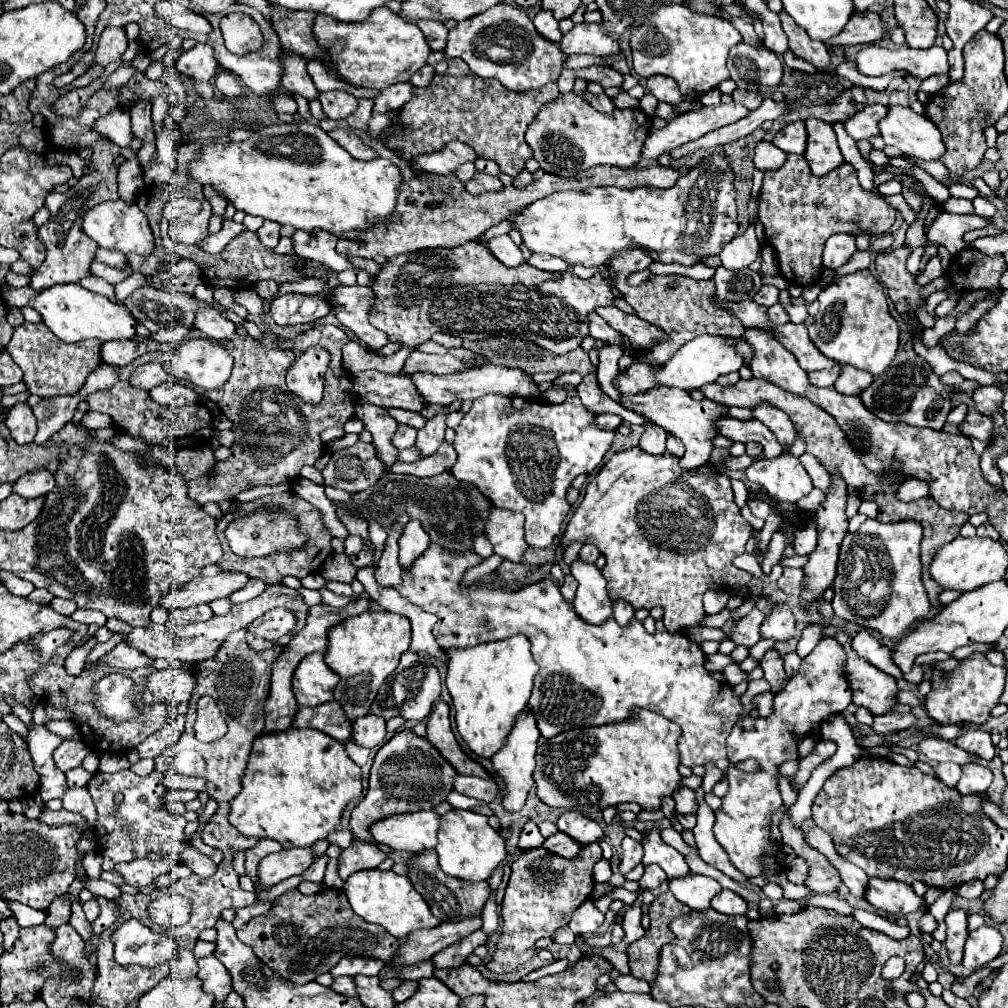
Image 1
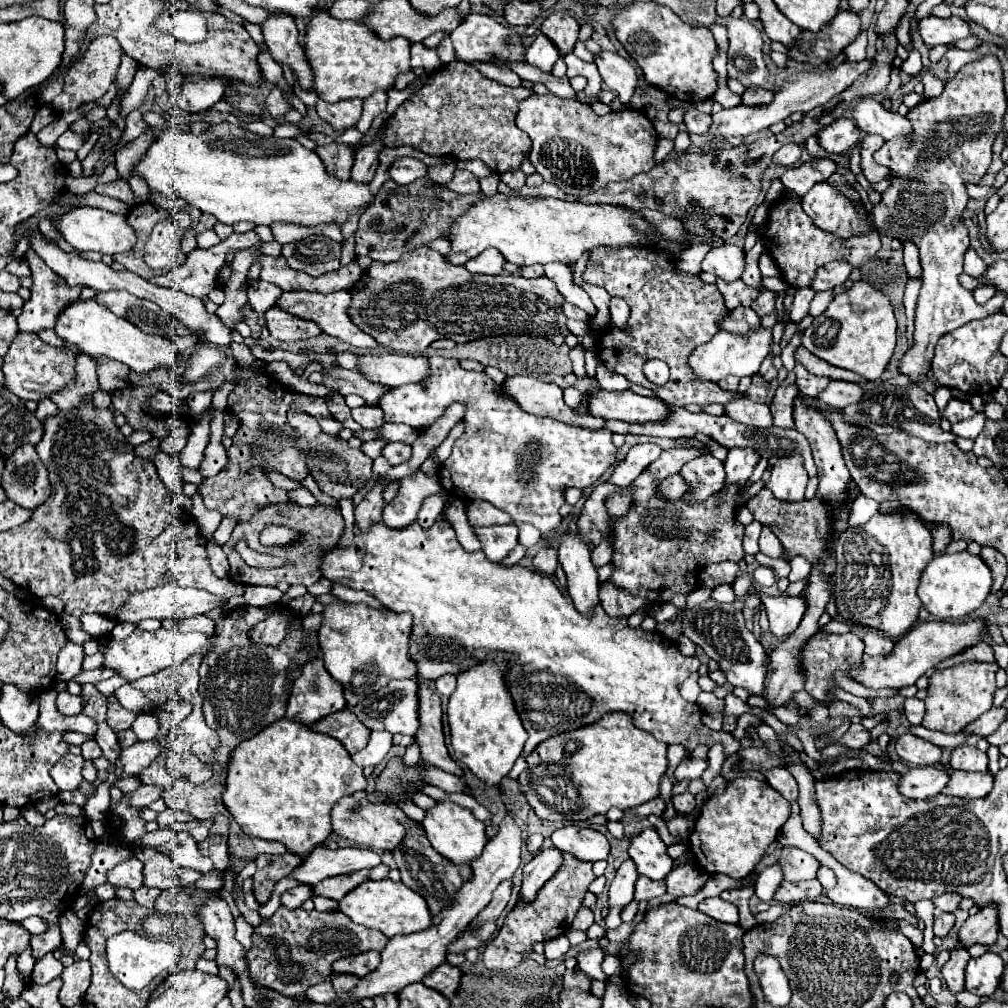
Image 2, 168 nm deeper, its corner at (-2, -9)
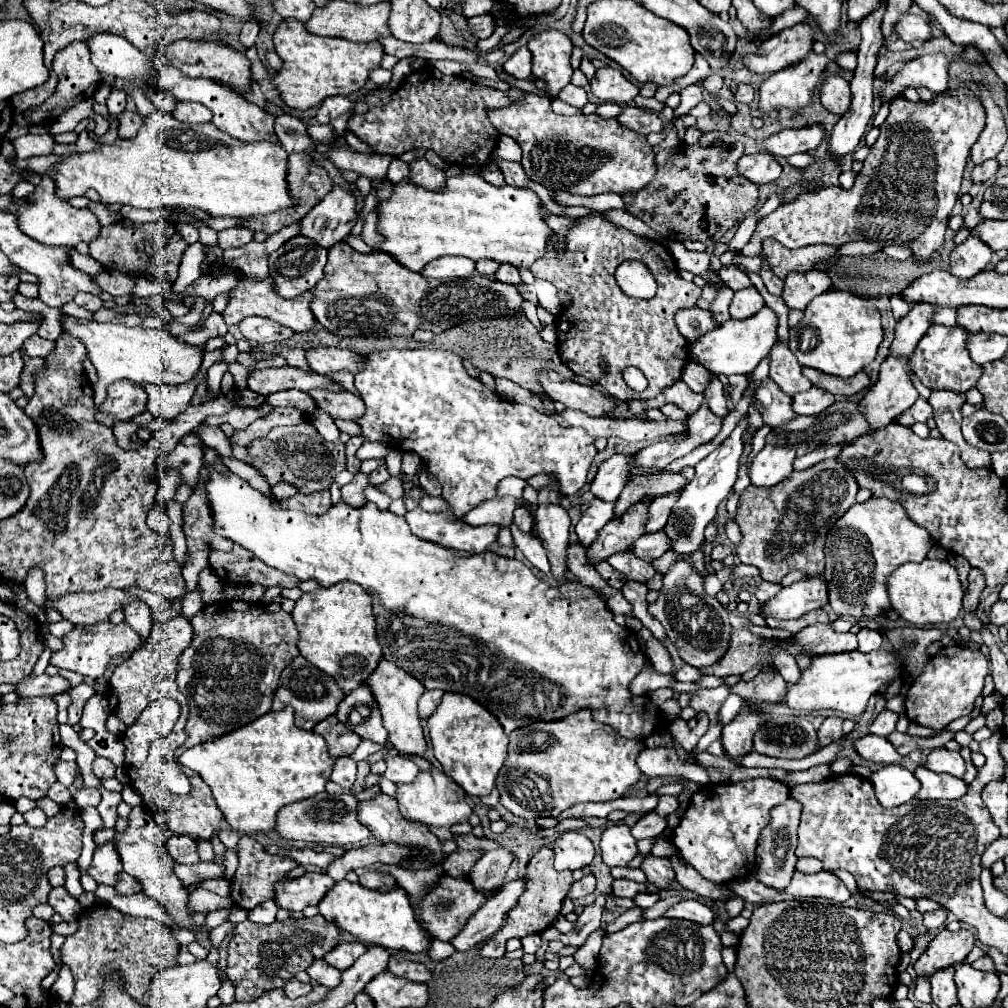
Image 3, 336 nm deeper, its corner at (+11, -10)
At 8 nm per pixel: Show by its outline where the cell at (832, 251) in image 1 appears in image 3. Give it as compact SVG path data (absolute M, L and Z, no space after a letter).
M805 272L805 274L789 274L785 278L785 286L783 286L783 302L793 310L805 310L809 300L827 292L831 288L831 278L825 272Z

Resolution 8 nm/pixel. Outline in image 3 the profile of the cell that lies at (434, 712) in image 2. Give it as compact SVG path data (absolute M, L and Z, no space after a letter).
M381 660L377 670L365 680L365 686L373 690L373 696L377 698L377 706L381 710L383 726L389 734L389 744L401 752L401 754L423 754L425 752L425 736L421 728L421 720L417 716L417 702L421 694L425 692L425 686L409 676L405 670L393 666L387 660Z

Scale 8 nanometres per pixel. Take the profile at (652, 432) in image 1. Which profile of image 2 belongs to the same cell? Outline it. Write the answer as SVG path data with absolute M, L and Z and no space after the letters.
M642 443L642 445L632 447L628 455L620 461L620 465L614 469L610 481L620 487L630 485L660 455L662 455L662 449L654 443Z

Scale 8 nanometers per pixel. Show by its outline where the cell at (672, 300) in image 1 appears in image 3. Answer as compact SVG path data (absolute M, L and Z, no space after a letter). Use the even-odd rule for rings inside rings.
M591 212L579 218L577 224L571 226L571 230L565 234L565 254L557 254L555 250L555 242L557 242L557 234L553 234L553 238L549 238L549 254L545 254L545 258L533 262L533 266L529 268L531 274L535 278L541 280L549 280L559 292L567 292L571 296L571 304L565 306L561 310L561 314L557 316L555 324L557 324L557 352L559 358L565 366L569 366L575 374L585 376L589 380L597 380L607 394L613 400L621 400L621 402L629 402L629 400L649 400L655 398L657 394L661 394L667 386L675 384L677 380L681 380L681 372L683 366L689 360L689 342L685 338L681 338L681 334L677 332L675 326L675 312L681 308L691 308L695 306L697 298L701 296L701 288L697 288L693 282L685 282L681 280L677 274L677 264L673 260L673 256L669 254L667 246L663 246L657 240L651 238L641 238L613 222L609 222L605 218L603 212ZM625 260L641 260L649 266L649 270L653 272L659 288L655 298L651 300L637 300L637 298L627 298L621 288L617 288L615 282L615 270L621 262ZM605 358L611 364L609 372L603 372L599 368L599 360ZM625 368L639 368L643 372L643 376L647 378L647 388L643 392L635 392L631 390L625 380L623 380L623 370Z

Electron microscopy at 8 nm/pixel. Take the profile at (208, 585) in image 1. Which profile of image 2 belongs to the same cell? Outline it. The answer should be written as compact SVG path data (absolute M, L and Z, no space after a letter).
M166 585L166 587L156 587L156 589L148 589L142 593L134 593L132 597L128 597L128 603L122 607L122 611L118 613L120 621L132 621L132 623L140 623L142 619L188 619L188 617L196 617L196 615L204 615L216 607L220 607L224 601L224 597L218 597L214 593L206 593L202 589L182 589L178 585Z

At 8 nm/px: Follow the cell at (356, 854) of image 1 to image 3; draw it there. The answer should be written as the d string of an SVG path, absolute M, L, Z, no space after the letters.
M307 872L301 878L287 878L275 886L275 902L289 912L301 912L309 904L317 904L335 882L321 872Z

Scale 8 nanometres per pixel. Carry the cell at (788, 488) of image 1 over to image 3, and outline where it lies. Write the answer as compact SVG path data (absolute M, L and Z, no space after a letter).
M767 444L751 462L749 476L755 486L775 486L793 472L795 448Z

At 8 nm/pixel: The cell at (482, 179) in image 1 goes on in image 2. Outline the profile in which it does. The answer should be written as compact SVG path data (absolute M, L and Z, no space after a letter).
M456 171L454 173L454 179L446 185L448 189L456 191L456 193L462 193L462 195L472 195L472 193L480 193L480 183L478 183L478 177L472 175L470 171Z

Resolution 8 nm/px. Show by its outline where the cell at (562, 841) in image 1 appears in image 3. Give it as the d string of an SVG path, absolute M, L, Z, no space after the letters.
M513 880L509 884L505 884L501 890L497 890L497 894L493 898L489 898L481 910L477 910L477 914L473 914L473 918L469 918L469 922L465 924L465 930L461 930L461 934L457 934L457 938L453 938L453 946L457 952L465 952L469 948L473 948L479 942L489 940L501 926L505 914L517 904L519 894L525 890L525 880Z

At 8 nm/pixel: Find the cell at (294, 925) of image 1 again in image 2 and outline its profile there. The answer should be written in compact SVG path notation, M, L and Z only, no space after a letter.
M282 909L258 925L252 933L252 947L246 953L250 965L250 979L258 985L276 989L286 997L304 995L308 987L326 981L332 975L332 963L342 957L352 957L366 951L378 951L388 945L388 939L372 929L366 929L354 921L350 921L340 911L320 913L316 909L306 911L298 909Z

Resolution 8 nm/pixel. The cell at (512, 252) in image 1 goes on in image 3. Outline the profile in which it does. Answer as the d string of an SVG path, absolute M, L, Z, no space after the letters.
M461 256L437 258L425 266L419 274L425 278L465 278L475 272L475 262Z

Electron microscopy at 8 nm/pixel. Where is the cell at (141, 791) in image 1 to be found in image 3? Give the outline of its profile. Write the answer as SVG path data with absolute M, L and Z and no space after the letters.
M197 862L193 866L183 866L183 864L175 864L175 874L177 878L181 878L181 884L191 890L195 884L205 882L205 880L213 880L213 878L225 878L225 866L217 864L217 862Z

